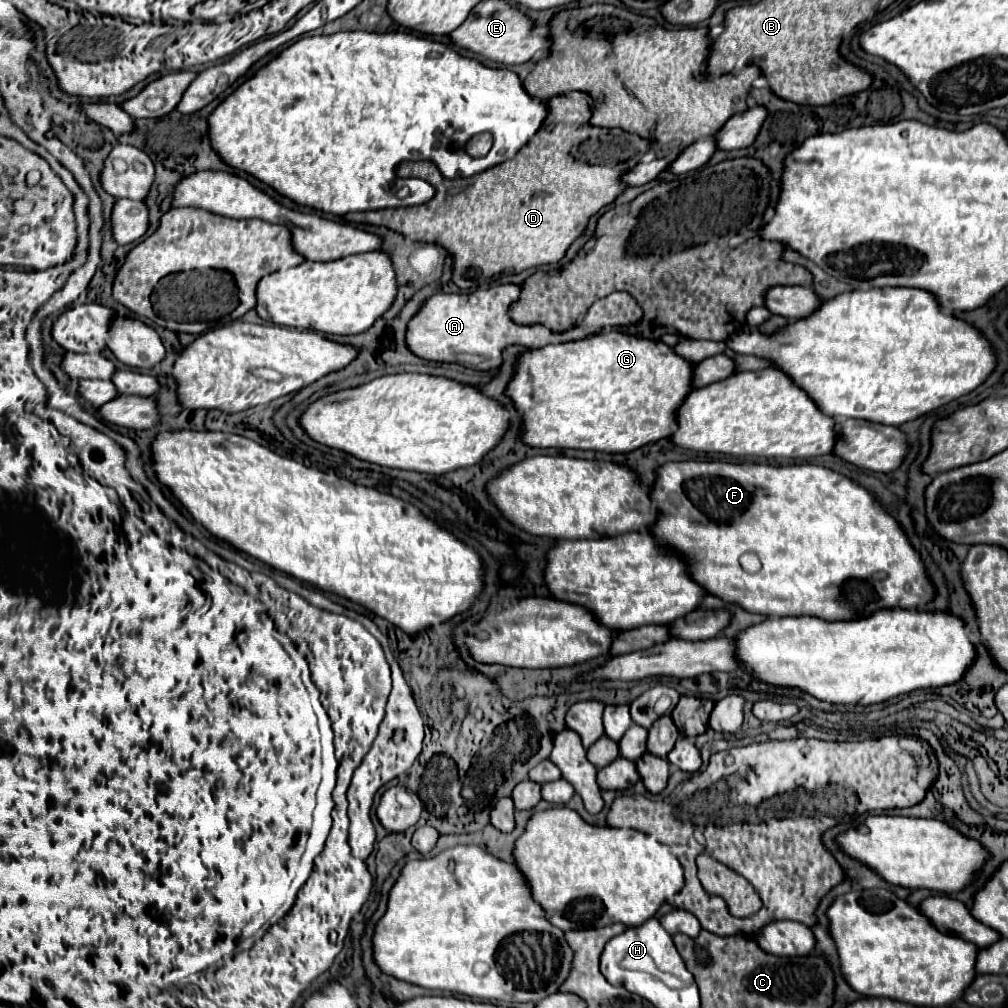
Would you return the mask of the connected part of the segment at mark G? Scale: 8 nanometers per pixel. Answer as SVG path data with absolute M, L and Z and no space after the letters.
M603 331L595 337L581 339L581 341L569 341L569 343L559 343L559 345L547 345L543 349L533 349L521 355L519 365L517 365L517 375L509 383L507 395L515 401L517 409L523 413L523 441L533 447L561 447L561 449L593 449L593 451L607 451L607 453L629 453L635 451L643 445L649 445L653 441L671 437L677 429L677 415L687 399L687 395L693 391L693 375L695 375L695 363L687 361L679 353L673 351L673 347L665 345L663 341L651 341L651 339L641 339L623 331Z

